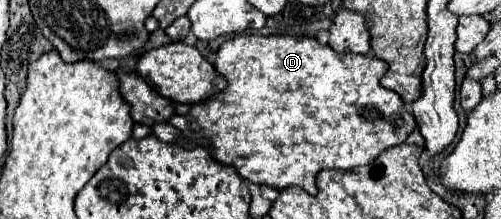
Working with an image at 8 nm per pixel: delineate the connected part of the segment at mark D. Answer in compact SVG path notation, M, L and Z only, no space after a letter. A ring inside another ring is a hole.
M236 36L234 40L228 40L220 46L214 66L228 80L228 86L220 94L208 98L206 102L194 104L186 116L170 118L170 124L176 126L186 138L202 138L202 136L208 138L212 148L214 148L214 158L222 164L232 164L242 178L246 178L248 182L254 182L254 184L266 184L266 186L272 186L278 190L288 188L288 186L300 186L308 194L314 196L314 194L318 194L316 174L320 170L324 170L324 168L352 170L356 166L366 166L366 164L374 162L384 150L406 142L410 132L416 130L414 116L410 114L410 110L406 108L402 98L394 90L380 86L380 78L386 74L388 64L376 56L370 56L370 54L340 54L334 48L330 48L328 44L320 44L316 38L308 38L308 36L304 36L304 38L294 38L294 36Z

